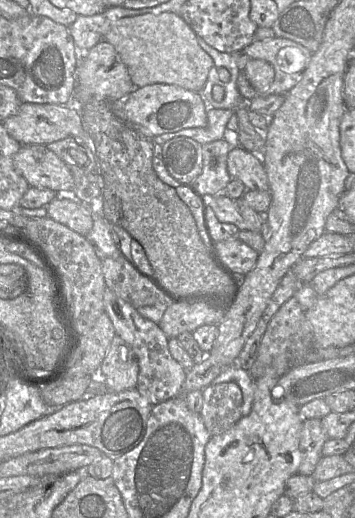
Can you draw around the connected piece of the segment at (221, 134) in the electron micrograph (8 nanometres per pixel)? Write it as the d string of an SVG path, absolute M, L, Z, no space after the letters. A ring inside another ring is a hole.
M208 109L207 126L204 128L187 128L180 131L165 133L152 137L154 144L163 145L168 140L175 137L188 137L201 146L207 143L229 138L229 131L226 129L227 123L232 115L236 114L235 110L226 109Z

